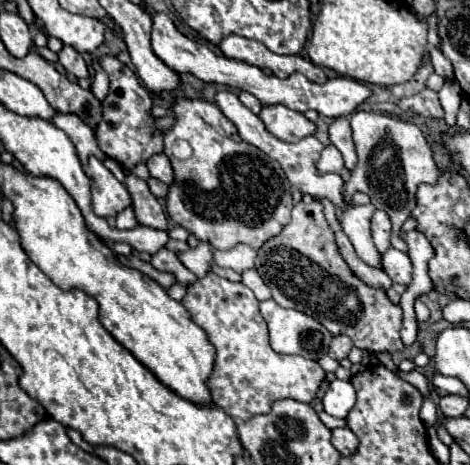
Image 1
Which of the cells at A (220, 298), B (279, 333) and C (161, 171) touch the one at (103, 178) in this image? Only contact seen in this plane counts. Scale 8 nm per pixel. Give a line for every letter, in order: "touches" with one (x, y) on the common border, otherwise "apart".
A: apart
B: apart
C: apart

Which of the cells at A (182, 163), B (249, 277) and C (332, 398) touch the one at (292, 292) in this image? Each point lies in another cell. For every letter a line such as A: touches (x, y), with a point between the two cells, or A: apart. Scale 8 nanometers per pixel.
A: touches (281, 229)
B: touches (264, 281)
C: apart

